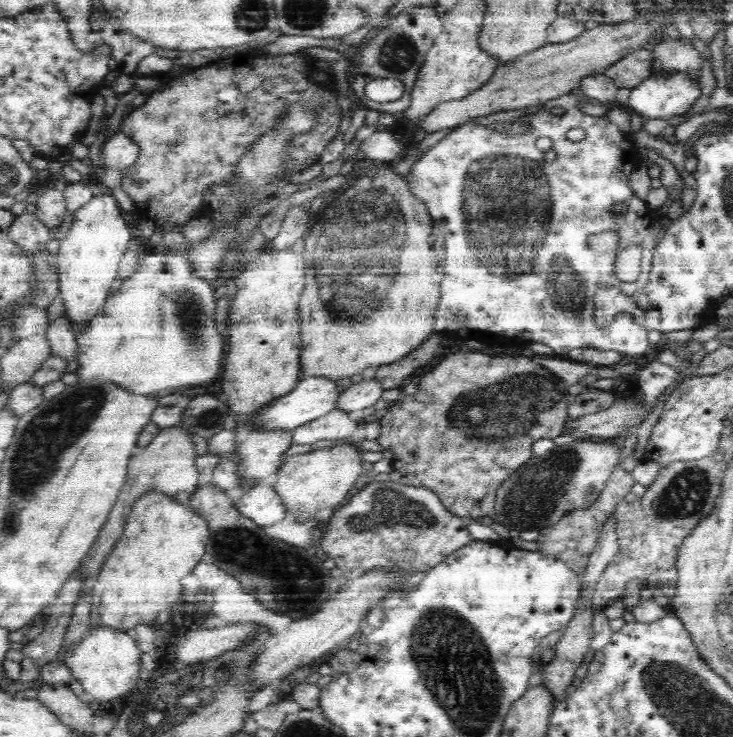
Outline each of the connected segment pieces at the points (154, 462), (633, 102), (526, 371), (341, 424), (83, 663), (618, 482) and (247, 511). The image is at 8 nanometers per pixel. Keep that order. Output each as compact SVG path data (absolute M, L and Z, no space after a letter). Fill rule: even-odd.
M178 424L178 426L172 425L172 428L162 429L162 432L159 432L147 447L133 455L128 465L126 482L121 486L118 498L113 504L112 510L99 532L99 536L78 568L83 580L99 574L101 566L104 566L104 562L108 559L107 556L115 547L116 542L119 541L126 518L140 495L148 491L160 491L160 493L166 493L170 497L176 498L176 501L184 502L184 504L189 503L189 498L199 485L199 473L195 465L198 456L194 452L196 450L194 450L194 444L192 444L192 432L186 432L184 426Z
M653 71L644 82L632 88L628 105L631 112L647 116L650 119L668 120L675 115L684 114L701 97L699 82L695 82L688 73L682 71Z
M469 350L456 352L456 354L448 356L446 360L442 360L438 366L434 366L426 376L422 376L420 390L418 390L416 396L405 395L398 402L394 402L386 410L383 420L380 421L381 432L377 438L378 444L384 450L391 450L394 456L392 458L393 470L389 474L389 480L406 486L420 486L432 490L432 492L437 494L445 509L458 517L467 517L468 520L475 520L488 516L488 518L493 519L496 516L496 492L518 467L522 467L529 458L532 458L532 444L534 444L535 440L540 438L554 439L563 434L564 426L570 419L568 406L570 406L571 401L572 397L568 394L564 385L562 385L562 379L528 357L500 356L500 358L492 358L492 356L488 356L488 351L474 352L474 350ZM496 412L498 412L498 422L488 422L490 416L496 414Z
M335 407L328 414L302 423L293 432L292 444L314 444L318 440L336 440L359 432L362 420Z
M108 626L90 627L82 642L64 654L64 664L73 679L92 694L97 701L110 702L128 694L140 682L140 657L142 652L135 641L124 631Z
M616 465L612 469L611 477L605 482L604 490L601 490L599 497L588 508L566 513L556 524L539 531L537 550L542 554L558 557L570 568L570 571L582 576L587 569L588 557L598 542L604 522L614 514L615 508L623 502L622 498L631 491L632 486L634 486L632 473L627 472L622 465Z
M272 481L264 486L256 486L256 488L248 490L233 504L244 517L252 519L261 527L276 524L288 515Z

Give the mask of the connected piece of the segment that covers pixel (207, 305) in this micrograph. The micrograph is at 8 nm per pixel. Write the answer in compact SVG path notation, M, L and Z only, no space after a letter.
M148 250L146 254L139 260L138 268L134 274L131 274L126 280L123 280L120 288L112 292L112 295L106 299L98 314L89 320L84 326L84 330L80 330L80 334L75 334L77 342L78 370L76 374L79 377L78 382L84 380L105 380L105 382L116 383L122 389L130 391L130 393L140 393L148 395L150 393L157 394L166 388L178 390L182 387L195 387L202 384L213 382L217 374L220 374L220 358L224 358L224 340L216 330L214 324L214 312L216 312L216 299L213 295L214 290L207 286L207 282L200 281L191 268L188 268L187 260L185 260L184 251L173 250L172 252L156 252L156 250Z

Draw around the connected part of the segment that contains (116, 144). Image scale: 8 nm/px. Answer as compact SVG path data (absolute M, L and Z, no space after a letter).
M122 131L108 137L100 152L101 166L108 170L124 170L137 162L140 147Z

